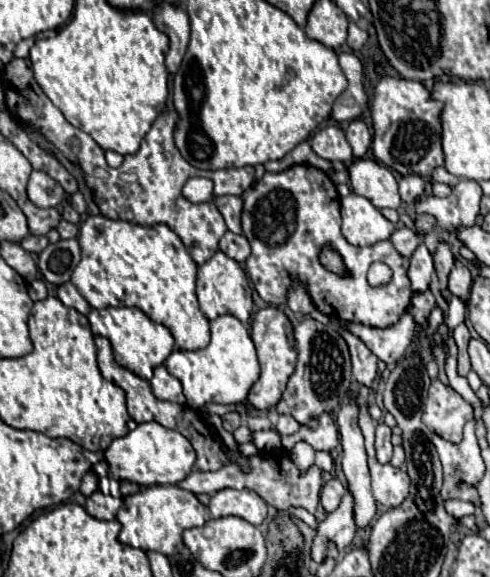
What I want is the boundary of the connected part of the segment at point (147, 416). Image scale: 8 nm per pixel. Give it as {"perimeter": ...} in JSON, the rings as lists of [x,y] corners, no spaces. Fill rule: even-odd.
{"perimeter":[[[96,335],[96,337],[94,337],[94,343],[96,343],[96,347],[98,347],[98,367],[100,367],[102,377],[104,377],[106,381],[116,383],[118,387],[122,387],[122,389],[126,391],[126,397],[128,397],[128,399],[126,399],[128,413],[130,413],[130,417],[132,417],[136,423],[156,421],[156,423],[160,423],[160,425],[164,425],[164,427],[168,427],[168,429],[180,431],[180,433],[192,443],[192,447],[194,447],[194,451],[196,451],[196,455],[198,455],[196,465],[198,465],[198,469],[202,469],[202,471],[216,471],[216,469],[220,469],[222,465],[226,465],[226,463],[230,461],[230,459],[228,459],[228,453],[226,453],[224,447],[222,447],[222,441],[220,441],[218,435],[216,435],[216,431],[214,431],[206,421],[202,421],[196,411],[192,411],[190,407],[186,409],[184,405],[178,405],[178,403],[172,403],[172,401],[160,401],[160,399],[156,399],[156,397],[152,395],[150,383],[148,383],[146,379],[134,375],[132,371],[120,367],[120,365],[114,361],[112,349],[110,349],[110,341],[108,341],[106,337]]]}

